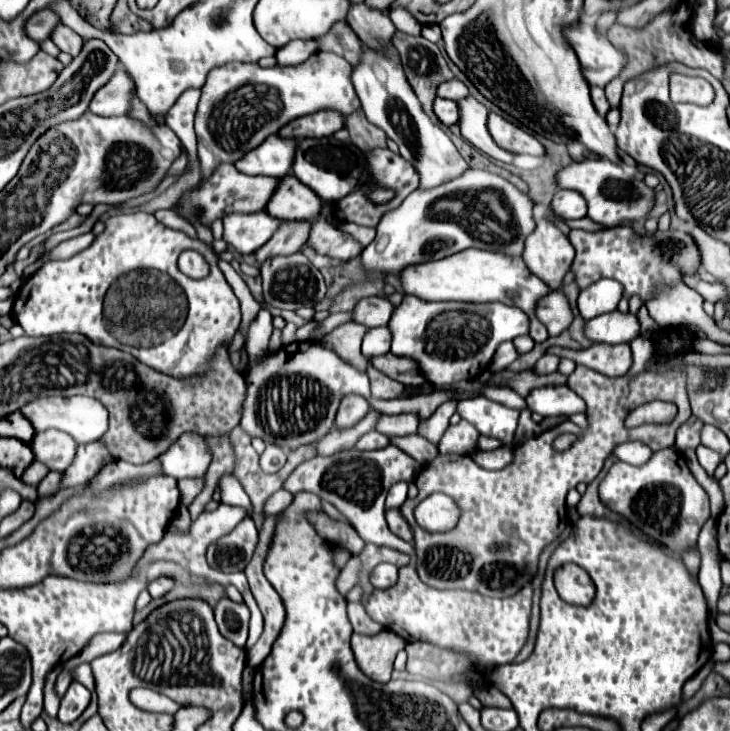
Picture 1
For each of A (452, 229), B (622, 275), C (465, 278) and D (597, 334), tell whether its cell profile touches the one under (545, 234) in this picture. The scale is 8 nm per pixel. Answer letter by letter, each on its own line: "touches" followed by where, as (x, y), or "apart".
A: touches (529, 234)
B: touches (574, 250)
C: touches (534, 273)
D: apart

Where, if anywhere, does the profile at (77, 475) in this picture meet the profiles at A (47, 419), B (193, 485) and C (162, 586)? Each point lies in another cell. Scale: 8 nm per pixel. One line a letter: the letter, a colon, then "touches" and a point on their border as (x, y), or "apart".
A: touches (89, 442)
B: apart
C: apart

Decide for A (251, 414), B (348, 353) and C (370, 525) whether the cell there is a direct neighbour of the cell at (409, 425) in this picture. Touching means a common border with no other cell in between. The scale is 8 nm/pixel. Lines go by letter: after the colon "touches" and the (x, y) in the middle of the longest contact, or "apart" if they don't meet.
A: touches (401, 413)
B: apart
C: touches (382, 433)

